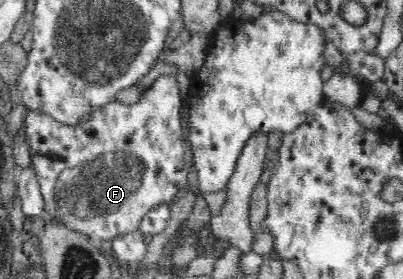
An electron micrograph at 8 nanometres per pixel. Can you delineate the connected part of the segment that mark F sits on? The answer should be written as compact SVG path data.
M160 75L147 89L138 103L128 105L114 101L104 105L102 109L94 111L90 117L80 121L78 125L71 126L58 123L41 111L27 110L26 117L24 117L22 128L24 135L26 135L28 147L30 147L31 169L35 172L45 205L44 217L46 219L51 218L55 223L61 223L61 225L64 225L71 231L83 233L94 246L100 246L102 241L110 241L116 234L125 234L131 231L138 232L139 223L143 215L146 215L154 206L170 203L178 195L178 191L185 189L188 185L188 169L186 169L186 163L184 163L184 141L182 141L182 126L180 125L182 98L180 97L176 75Z

